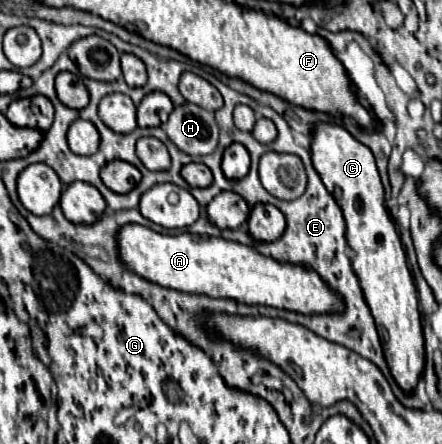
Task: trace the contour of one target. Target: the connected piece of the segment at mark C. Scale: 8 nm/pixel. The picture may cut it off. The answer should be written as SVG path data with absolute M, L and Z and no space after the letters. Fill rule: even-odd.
M320 123L312 135L312 163L328 193L336 199L346 221L346 241L354 251L352 269L372 311L392 377L404 391L412 391L424 371L424 337L418 291L408 267L400 233L388 213L384 185L372 151L338 125Z

